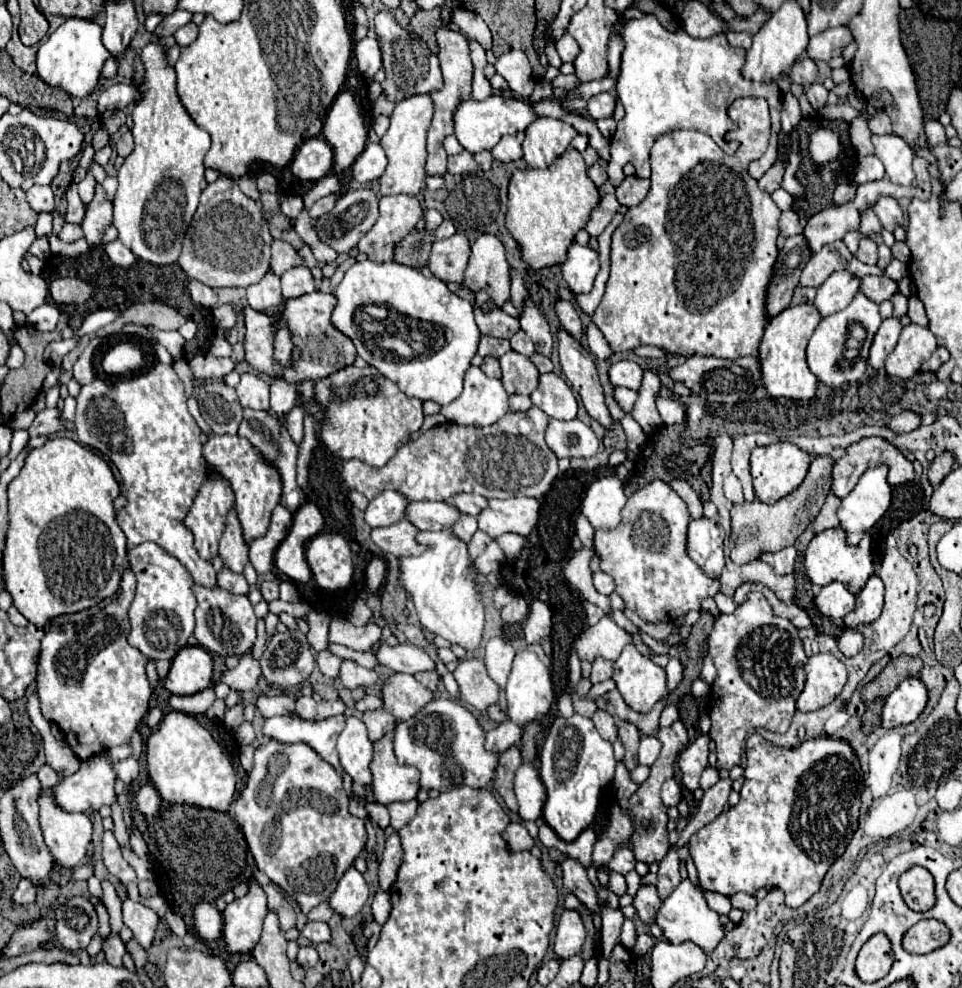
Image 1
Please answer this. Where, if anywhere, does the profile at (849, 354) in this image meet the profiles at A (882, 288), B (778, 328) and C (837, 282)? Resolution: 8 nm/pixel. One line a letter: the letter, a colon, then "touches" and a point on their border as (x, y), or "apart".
A: touches (868, 297)
B: touches (805, 353)
C: touches (843, 308)

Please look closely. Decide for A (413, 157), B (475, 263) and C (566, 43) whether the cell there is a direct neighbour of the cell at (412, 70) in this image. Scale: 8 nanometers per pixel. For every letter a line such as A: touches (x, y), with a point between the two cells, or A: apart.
A: touches (412, 95)
B: apart
C: apart

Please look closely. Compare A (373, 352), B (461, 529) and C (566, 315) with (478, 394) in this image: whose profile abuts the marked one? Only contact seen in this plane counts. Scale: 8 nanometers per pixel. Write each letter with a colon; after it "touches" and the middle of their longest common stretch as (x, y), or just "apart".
A: touches (462, 389)
B: apart
C: apart

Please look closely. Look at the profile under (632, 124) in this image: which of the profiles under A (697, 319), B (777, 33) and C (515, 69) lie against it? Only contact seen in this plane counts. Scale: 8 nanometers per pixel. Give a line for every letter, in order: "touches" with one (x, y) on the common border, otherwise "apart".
A: touches (736, 128)
B: touches (752, 80)
C: apart

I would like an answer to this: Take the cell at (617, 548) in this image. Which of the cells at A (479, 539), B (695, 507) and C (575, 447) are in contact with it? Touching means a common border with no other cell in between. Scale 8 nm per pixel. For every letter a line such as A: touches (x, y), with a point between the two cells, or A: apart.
A: apart
B: touches (680, 498)
C: apart

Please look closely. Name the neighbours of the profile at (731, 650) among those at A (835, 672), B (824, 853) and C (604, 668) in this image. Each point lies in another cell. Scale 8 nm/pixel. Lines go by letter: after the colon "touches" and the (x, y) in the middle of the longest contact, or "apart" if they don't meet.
A: touches (804, 682)
B: touches (746, 741)
C: apart

